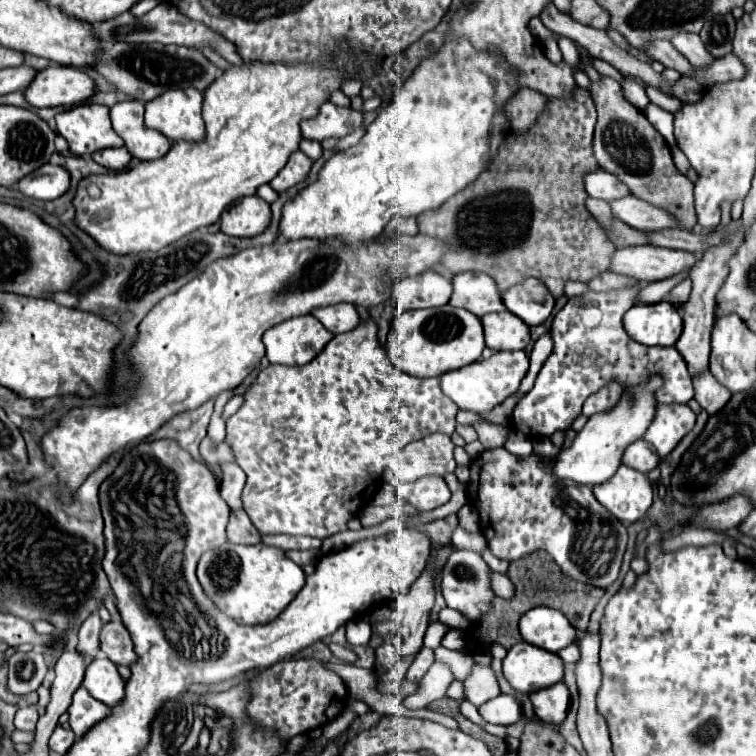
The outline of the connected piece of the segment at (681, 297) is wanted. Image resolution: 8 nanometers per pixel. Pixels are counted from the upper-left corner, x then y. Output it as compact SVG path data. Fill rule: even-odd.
M685 278L685 280L681 280L671 292L669 292L669 300L671 302L687 302L687 298L689 298L689 292L691 292L691 280L689 278Z

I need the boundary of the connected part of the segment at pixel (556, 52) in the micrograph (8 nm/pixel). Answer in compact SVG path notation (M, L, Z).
M547 38L547 40L543 42L543 48L545 48L545 56L547 56L551 62L561 62L561 50L559 50L555 38Z

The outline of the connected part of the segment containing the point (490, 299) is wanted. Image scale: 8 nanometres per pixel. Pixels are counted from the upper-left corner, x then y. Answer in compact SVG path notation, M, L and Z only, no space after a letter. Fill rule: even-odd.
M463 272L453 278L453 296L449 304L465 308L479 318L489 312L505 310L505 304L493 278L489 278L487 274L473 274L473 272Z

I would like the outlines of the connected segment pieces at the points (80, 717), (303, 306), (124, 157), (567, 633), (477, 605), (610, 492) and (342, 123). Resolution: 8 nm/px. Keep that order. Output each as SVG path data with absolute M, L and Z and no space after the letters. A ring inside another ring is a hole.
M79 688L73 694L73 704L69 706L69 724L77 738L81 738L87 730L93 728L93 724L105 720L111 714L111 708L97 702L85 688Z
M417 232L415 236L377 236L373 242L363 242L359 246L341 246L341 242L277 242L271 246L241 250L241 254L211 262L205 272L153 306L153 310L141 322L139 338L129 352L131 362L141 374L139 396L125 406L73 408L65 418L61 418L59 426L55 426L43 438L43 452L47 456L47 462L57 470L59 486L65 486L59 490L61 500L71 502L75 490L101 462L116 464L125 446L137 444L143 438L151 436L171 416L193 410L209 398L215 398L223 390L237 388L265 356L261 336L267 328L273 328L275 324L281 324L293 316L309 314L315 308L339 302L373 308L391 298L395 280L431 270L441 262L443 256L445 242Z
M105 148L95 152L93 160L109 170L125 170L131 162L131 154L127 148Z
M545 606L523 614L519 630L525 642L549 652L559 652L577 638L577 630L569 624L569 620L559 610Z
M455 550L441 572L441 590L449 608L465 614L465 618L471 622L477 622L477 618L489 610L489 602L495 598L495 592L491 588L491 568L479 554Z
M625 464L619 466L609 482L595 486L593 494L615 518L629 524L645 516L653 498L649 478Z
M325 102L321 106L319 116L301 122L301 132L303 138L323 142L327 138L343 138L353 130L361 128L361 124L363 124L361 112L355 112L351 108L339 108L331 102Z

